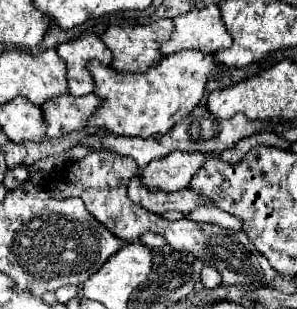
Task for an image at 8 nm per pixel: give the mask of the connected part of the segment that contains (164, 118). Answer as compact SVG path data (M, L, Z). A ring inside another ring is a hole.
M186 51L166 55L158 67L146 73L124 73L100 63L90 63L90 73L96 81L96 95L104 99L98 115L90 119L90 127L104 127L108 131L118 129L114 135L152 137L168 133L180 119L184 119L202 99L206 81L220 73L220 63L212 53Z

